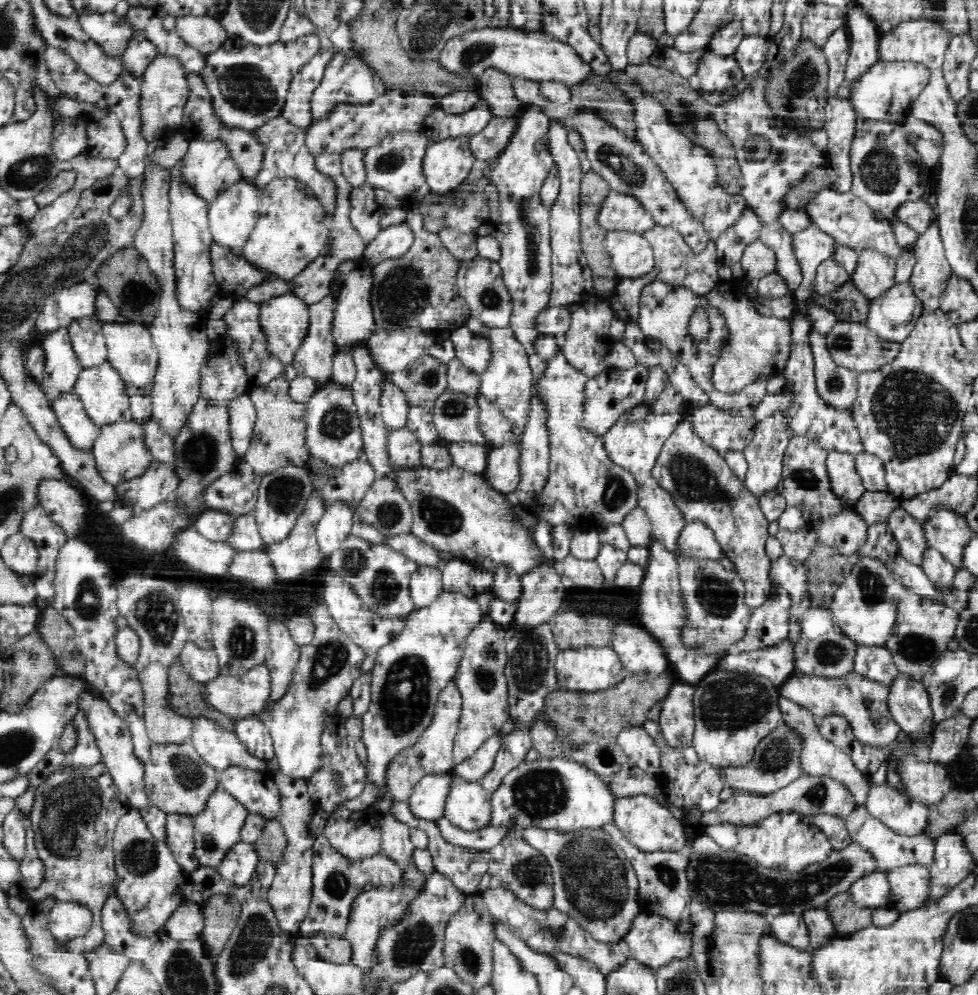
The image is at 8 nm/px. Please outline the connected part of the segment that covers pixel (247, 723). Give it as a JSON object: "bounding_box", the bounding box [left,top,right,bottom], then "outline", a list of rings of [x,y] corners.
{"bounding_box":[235,716,274,763],"outline":[[[256,716],[236,722],[235,732],[238,733],[238,738],[254,758],[264,760],[266,763],[274,760],[274,743],[265,728],[259,724]]]}

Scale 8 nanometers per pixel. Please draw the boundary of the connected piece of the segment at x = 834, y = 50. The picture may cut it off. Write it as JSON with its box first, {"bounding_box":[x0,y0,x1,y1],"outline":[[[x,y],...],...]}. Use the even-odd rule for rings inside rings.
{"bounding_box":[821,26,849,94],"outline":[[[844,26],[835,30],[821,46],[828,67],[828,92],[838,94],[839,87],[846,79],[846,66],[849,60],[849,37]]]}

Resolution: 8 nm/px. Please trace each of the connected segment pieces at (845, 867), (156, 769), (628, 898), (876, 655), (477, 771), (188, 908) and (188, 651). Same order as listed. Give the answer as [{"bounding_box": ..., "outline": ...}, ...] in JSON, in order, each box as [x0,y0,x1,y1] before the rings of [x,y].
[{"bounding_box":[686,830,875,920],"outline":[[[706,830],[701,835],[690,841],[690,858],[686,865],[687,891],[691,900],[704,904],[704,908],[712,913],[744,912],[764,917],[764,920],[780,914],[804,916],[807,911],[824,908],[829,898],[848,892],[853,882],[875,871],[870,853],[864,853],[852,844],[845,850],[833,851],[826,860],[796,872],[766,868],[747,855],[725,850]]]},{"bounding_box":[143,741,218,816],"outline":[[[190,741],[186,742],[152,742],[151,760],[143,765],[144,795],[148,805],[157,807],[167,816],[186,814],[194,816],[204,808],[208,794],[216,788],[218,775],[211,766],[201,760],[201,756]]]},{"bounding_box":[518,827,644,945],"outline":[[[531,827],[519,832],[518,838],[530,849],[535,849],[542,854],[542,857],[545,857],[551,866],[554,877],[555,908],[563,914],[569,915],[594,940],[618,945],[635,930],[639,917],[644,914],[639,902],[640,881],[632,862],[615,845],[611,836],[602,834],[600,830],[596,829],[562,833]]]},{"bounding_box":[851,645,898,686],"outline":[[[857,645],[851,670],[866,680],[884,686],[894,684],[898,676],[897,666],[890,651],[882,645]]]},{"bounding_box":[451,734,503,782],"outline":[[[498,734],[486,740],[472,756],[455,764],[451,774],[462,778],[466,782],[478,782],[493,766],[503,742],[503,737],[503,735]]]},{"bounding_box":[164,901,204,941],"outline":[[[187,901],[173,913],[164,934],[177,941],[199,940],[202,928],[204,928],[202,904]]]},{"bounding_box":[179,640,222,686],"outline":[[[189,640],[183,646],[179,656],[191,677],[202,685],[207,686],[222,673],[214,646],[199,647]]]}]

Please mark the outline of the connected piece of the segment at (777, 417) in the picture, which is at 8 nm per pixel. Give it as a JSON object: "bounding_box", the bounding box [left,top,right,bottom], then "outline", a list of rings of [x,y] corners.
{"bounding_box":[743,412,793,500],"outline":[[[776,412],[774,416],[766,416],[761,421],[757,421],[756,437],[743,452],[748,461],[748,474],[744,482],[745,489],[754,499],[759,500],[775,491],[781,481],[782,457],[787,450],[788,444],[793,436],[789,429],[787,417],[781,412]]]}

